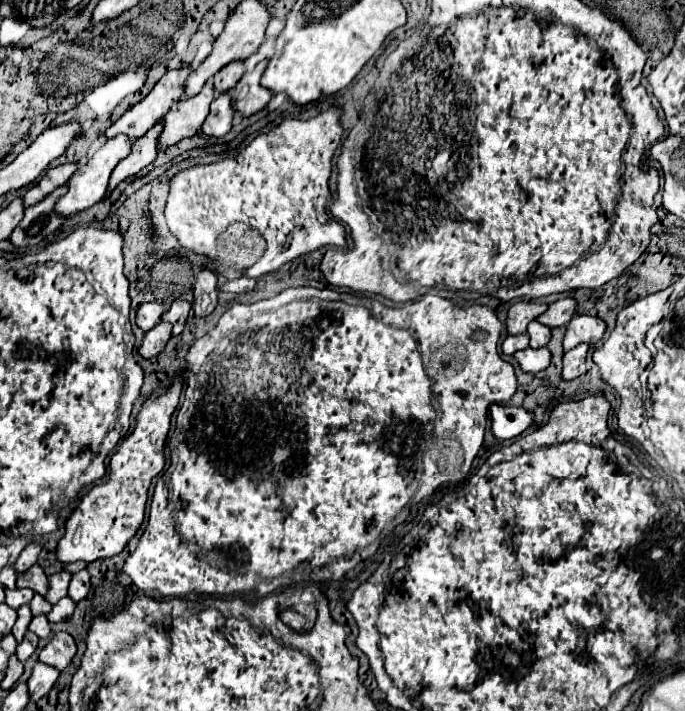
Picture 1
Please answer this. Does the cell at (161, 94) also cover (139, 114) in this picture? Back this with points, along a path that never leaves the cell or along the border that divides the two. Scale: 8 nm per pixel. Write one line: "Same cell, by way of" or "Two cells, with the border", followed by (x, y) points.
Same cell, by way of (152, 107)

